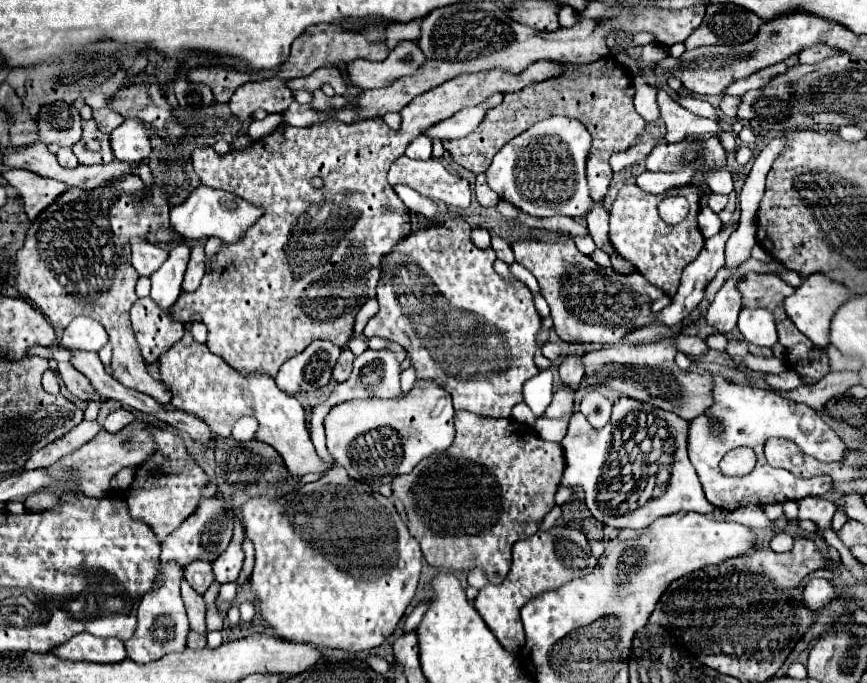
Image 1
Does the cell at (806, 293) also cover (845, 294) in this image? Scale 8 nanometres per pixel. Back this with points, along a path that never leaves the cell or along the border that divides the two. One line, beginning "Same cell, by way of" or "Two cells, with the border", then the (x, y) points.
Same cell, by way of (825, 291)

